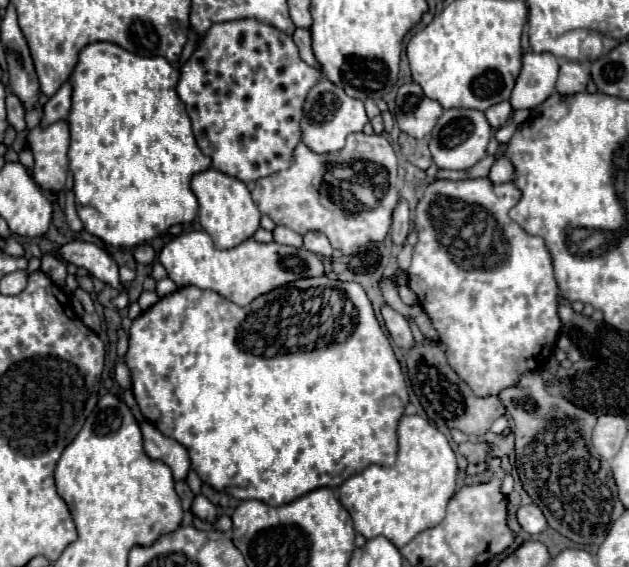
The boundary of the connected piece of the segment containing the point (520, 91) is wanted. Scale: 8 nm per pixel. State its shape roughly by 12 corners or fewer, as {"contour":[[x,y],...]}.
{"contour":[[522,52],[512,108],[530,110],[554,92],[558,60]]}

